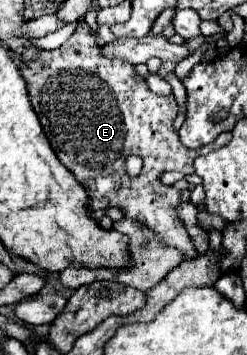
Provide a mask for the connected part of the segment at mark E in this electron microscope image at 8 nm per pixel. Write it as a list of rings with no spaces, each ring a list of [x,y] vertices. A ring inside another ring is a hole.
[[[81,22],[61,48],[41,52],[33,62],[21,62],[19,70],[27,82],[29,100],[51,148],[87,188],[91,210],[119,206],[125,216],[137,218],[169,246],[183,250],[185,260],[197,256],[191,238],[175,212],[183,202],[183,194],[181,190],[161,184],[159,178],[169,171],[192,174],[195,158],[223,148],[231,140],[231,132],[223,132],[213,144],[199,150],[185,148],[173,128],[175,98],[153,94],[135,72],[133,64],[103,56],[87,22]],[[129,154],[143,160],[137,178],[131,178],[125,170],[125,158]]]

